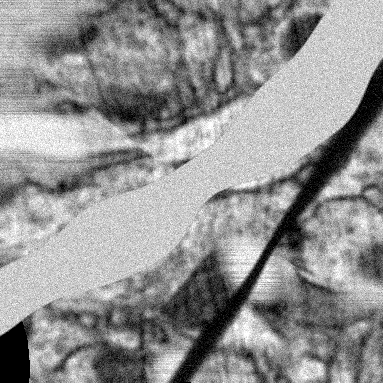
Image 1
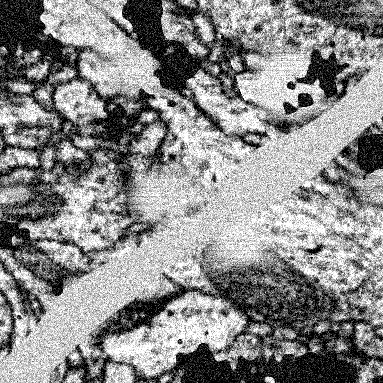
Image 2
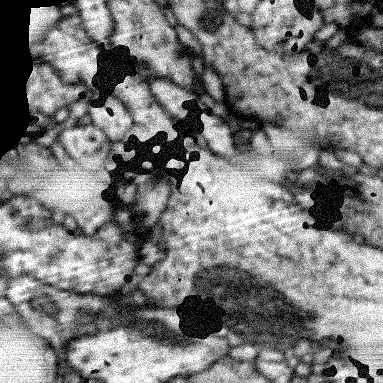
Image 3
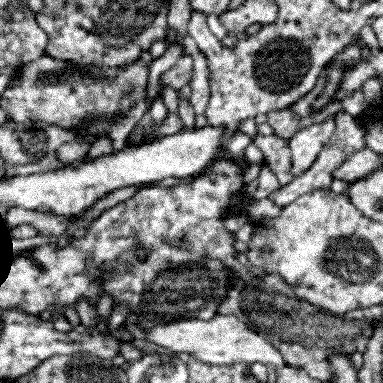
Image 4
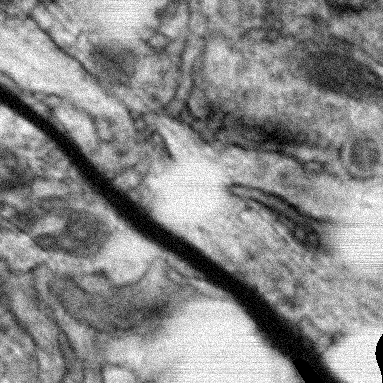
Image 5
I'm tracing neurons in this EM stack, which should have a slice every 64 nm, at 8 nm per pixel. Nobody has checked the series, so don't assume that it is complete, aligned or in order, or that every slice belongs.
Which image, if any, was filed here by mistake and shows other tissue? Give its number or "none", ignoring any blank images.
none

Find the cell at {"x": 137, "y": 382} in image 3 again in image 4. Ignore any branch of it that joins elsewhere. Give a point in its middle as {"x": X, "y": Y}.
{"x": 223, "y": 341}

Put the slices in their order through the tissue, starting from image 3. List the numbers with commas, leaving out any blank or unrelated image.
3, 2, 5, 1, 4

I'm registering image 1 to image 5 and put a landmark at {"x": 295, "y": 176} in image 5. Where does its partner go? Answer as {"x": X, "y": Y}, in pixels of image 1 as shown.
{"x": 92, "y": 125}

